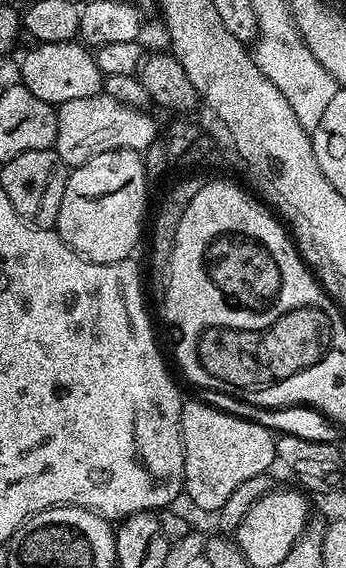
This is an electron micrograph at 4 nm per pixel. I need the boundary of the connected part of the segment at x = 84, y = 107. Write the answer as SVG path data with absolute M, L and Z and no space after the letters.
M103 95L70 99L59 105L56 110L58 133L55 151L65 165L75 167L94 159L94 155L102 155L102 151L146 150L158 136L158 126L156 127L144 112L143 108L118 103L118 99L110 99Z

